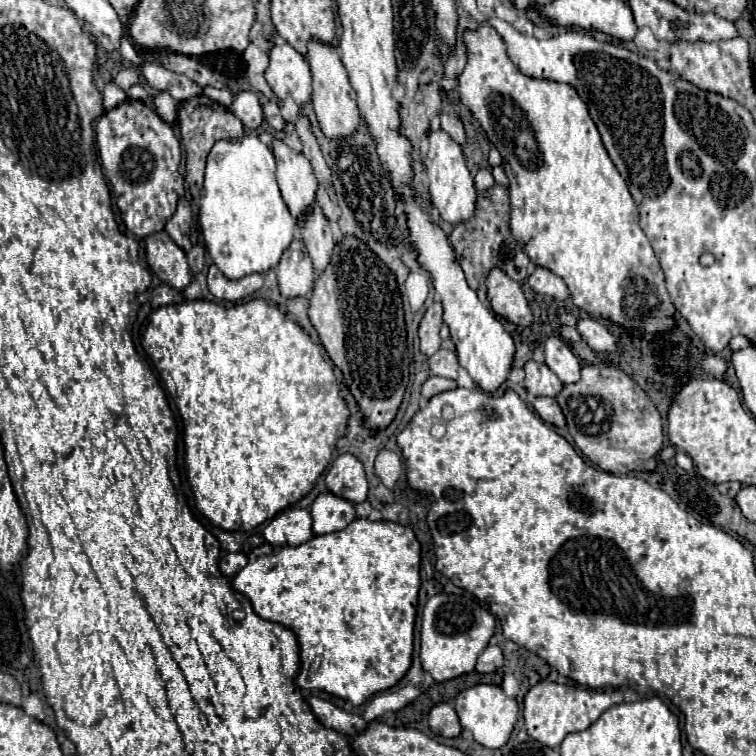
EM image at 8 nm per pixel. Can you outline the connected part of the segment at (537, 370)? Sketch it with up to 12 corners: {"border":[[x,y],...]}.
{"border":[[528,361],[524,387],[534,397],[558,397],[560,379]]}

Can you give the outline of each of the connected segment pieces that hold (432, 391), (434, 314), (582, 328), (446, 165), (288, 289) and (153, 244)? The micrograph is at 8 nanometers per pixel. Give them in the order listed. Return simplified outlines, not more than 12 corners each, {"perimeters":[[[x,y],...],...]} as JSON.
{"perimeters":[[[428,377],[422,397],[430,399],[454,389],[456,381],[446,377]],[[432,303],[418,327],[420,351],[440,349],[442,309]],[[580,319],[580,337],[592,351],[616,351],[616,339],[596,319]],[[430,131],[432,203],[450,225],[472,219],[476,185],[460,145]],[[296,237],[278,263],[284,299],[308,297],[316,273]],[[166,231],[146,239],[150,269],[172,289],[192,281],[184,251]]]}

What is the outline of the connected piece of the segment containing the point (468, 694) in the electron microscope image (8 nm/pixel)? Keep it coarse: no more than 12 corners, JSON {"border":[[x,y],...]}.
{"border":[[498,685],[456,697],[456,713],[480,745],[500,749],[518,703]]}

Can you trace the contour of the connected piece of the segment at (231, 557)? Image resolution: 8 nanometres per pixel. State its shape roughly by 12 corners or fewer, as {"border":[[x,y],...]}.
{"border":[[226,553],[218,565],[234,577],[246,563],[242,553]]}

